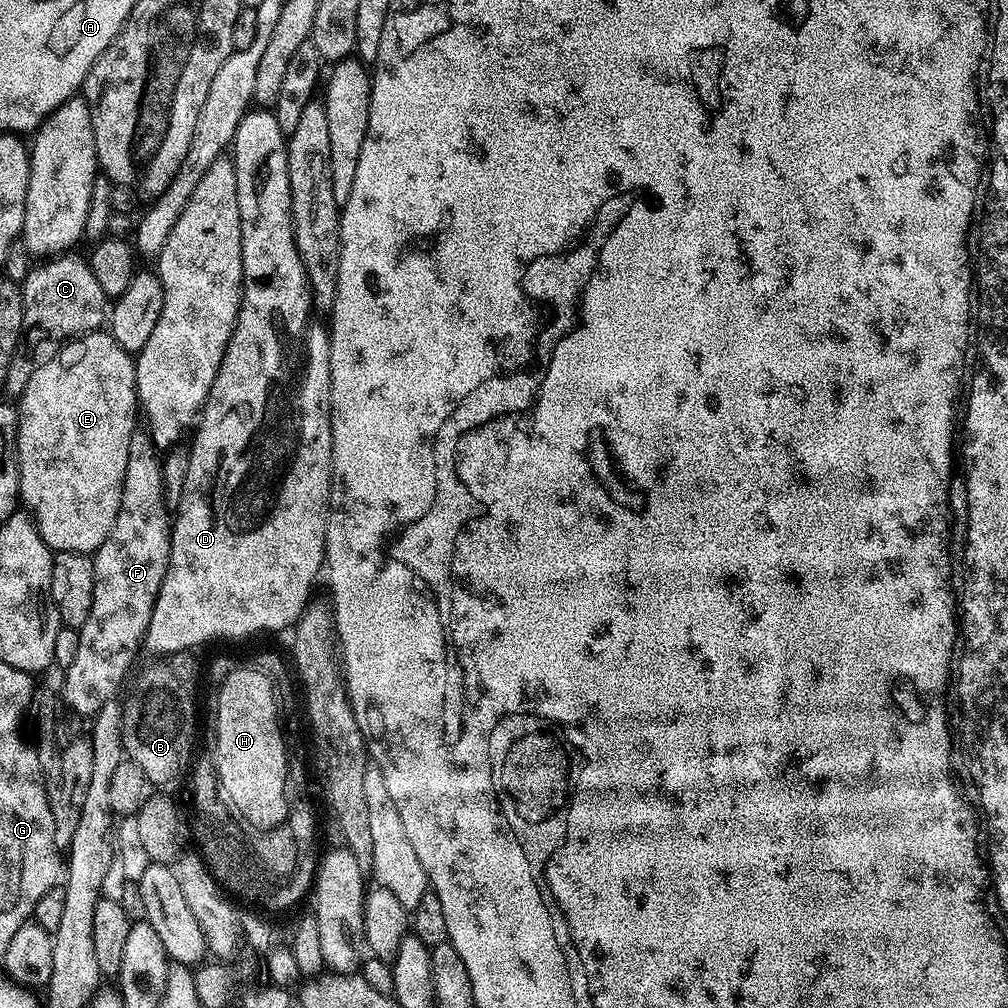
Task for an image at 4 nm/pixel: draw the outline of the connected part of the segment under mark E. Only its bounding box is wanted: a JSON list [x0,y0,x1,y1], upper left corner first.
[16,330,138,553]

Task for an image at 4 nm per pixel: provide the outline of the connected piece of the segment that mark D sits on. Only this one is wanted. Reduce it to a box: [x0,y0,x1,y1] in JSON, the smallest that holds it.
[143,110,332,658]

